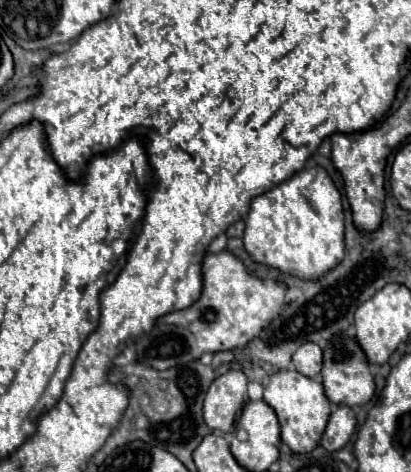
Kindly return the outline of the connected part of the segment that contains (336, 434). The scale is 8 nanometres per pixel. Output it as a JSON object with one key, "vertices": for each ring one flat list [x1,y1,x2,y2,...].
{"vertices":[[338,405,338,409,332,411,332,415,328,419,328,425,326,425,326,431,324,431,320,445,326,451,338,451,348,443,354,429,356,429,354,411,346,405]]}

